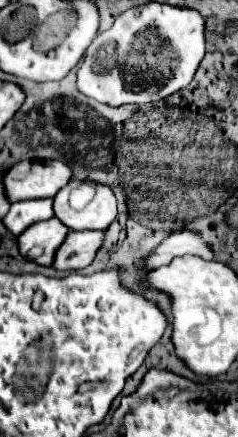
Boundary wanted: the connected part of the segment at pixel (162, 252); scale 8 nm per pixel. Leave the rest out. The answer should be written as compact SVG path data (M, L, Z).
M183 230L183 232L175 232L167 240L163 240L163 244L151 254L149 268L159 268L163 264L169 264L173 258L185 256L185 254L203 256L205 260L215 258L213 246L207 244L203 236L195 236L195 232L191 232L191 230Z

